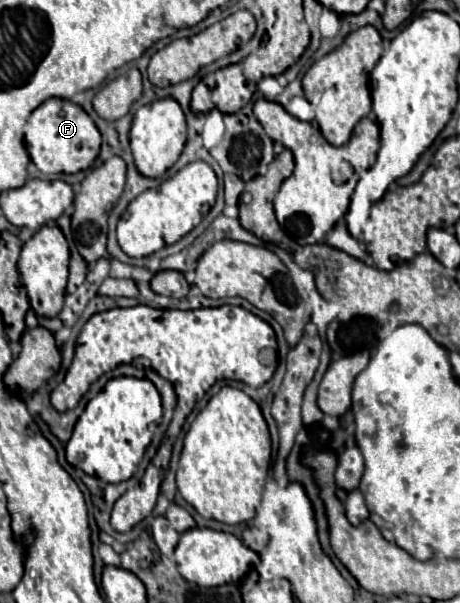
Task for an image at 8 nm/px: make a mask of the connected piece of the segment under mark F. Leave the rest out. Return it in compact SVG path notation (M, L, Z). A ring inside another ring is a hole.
M47 99L39 105L25 125L25 147L31 161L43 173L77 173L93 165L99 155L101 135L91 117L75 103L65 99Z

